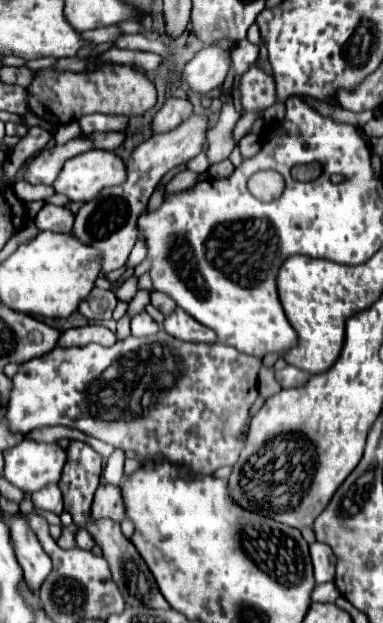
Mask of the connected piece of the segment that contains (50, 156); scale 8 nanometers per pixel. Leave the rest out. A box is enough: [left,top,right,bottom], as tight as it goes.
[26,138,94,184]

